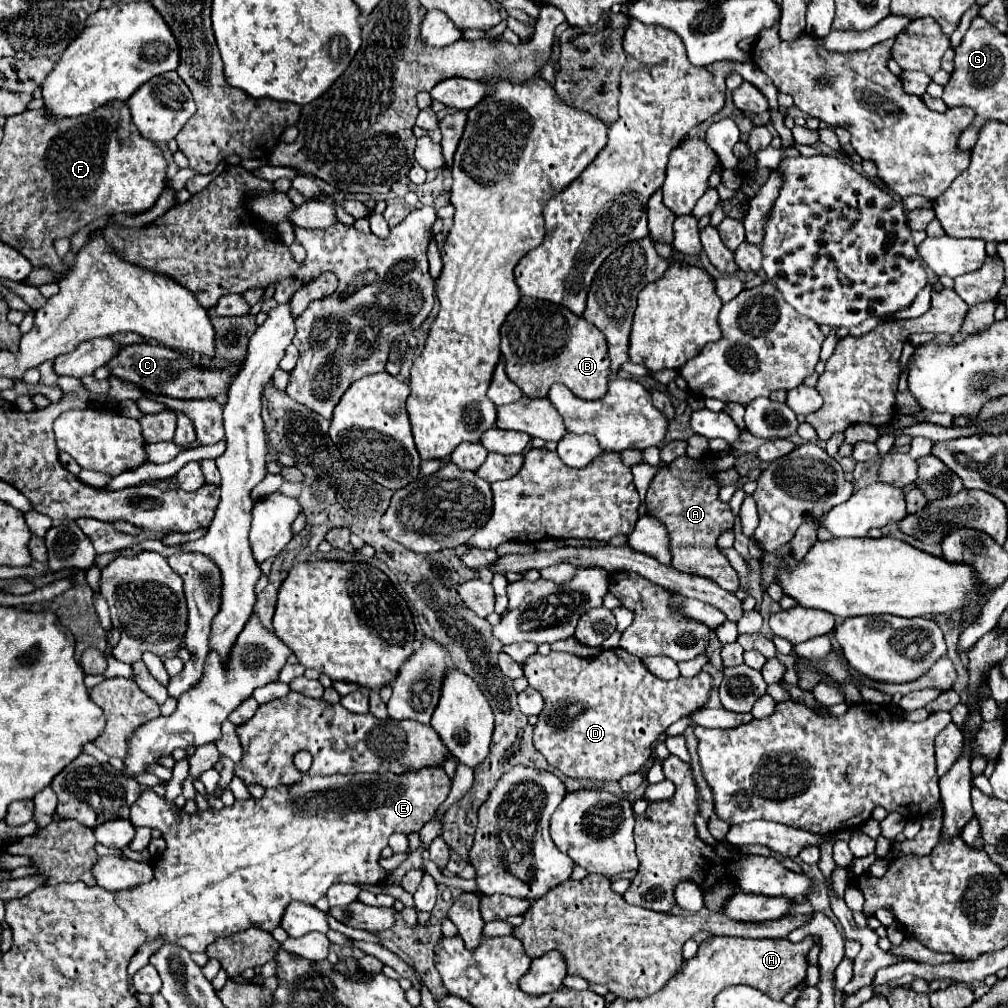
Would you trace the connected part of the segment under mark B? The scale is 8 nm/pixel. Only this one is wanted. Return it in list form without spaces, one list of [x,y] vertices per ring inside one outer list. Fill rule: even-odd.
[[[522,296],[516,308],[504,320],[500,328],[500,336],[502,336],[502,356],[508,366],[506,374],[524,392],[526,398],[532,398],[532,400],[546,398],[552,384],[568,386],[574,392],[574,396],[580,396],[582,400],[600,400],[608,394],[610,360],[608,360],[608,348],[606,348],[604,334],[596,332],[592,324],[572,314],[568,308]]]

